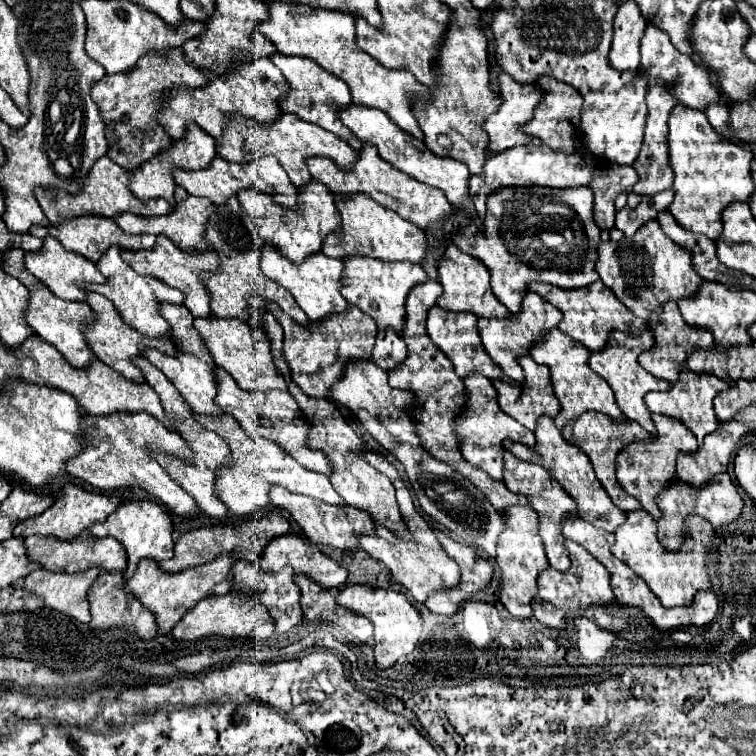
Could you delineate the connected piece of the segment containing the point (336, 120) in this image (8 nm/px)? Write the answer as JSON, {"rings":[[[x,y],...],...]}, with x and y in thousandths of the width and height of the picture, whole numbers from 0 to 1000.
{"rings":[[[366,70],[366,75],[358,75],[358,81],[372,91],[372,97],[377,99],[377,104],[385,112],[382,128],[372,131],[374,149],[390,149],[396,157],[401,157],[406,163],[417,163],[417,165],[422,165],[422,168],[443,176],[446,181],[451,181],[454,187],[459,187],[462,192],[467,192],[467,197],[472,197],[472,200],[480,197],[478,194],[480,189],[470,181],[470,176],[464,176],[451,163],[451,155],[448,155],[448,149],[464,139],[462,115],[451,104],[440,102],[438,97],[430,97],[422,86],[414,86],[414,81],[409,81],[403,75],[380,75],[380,73]]]}

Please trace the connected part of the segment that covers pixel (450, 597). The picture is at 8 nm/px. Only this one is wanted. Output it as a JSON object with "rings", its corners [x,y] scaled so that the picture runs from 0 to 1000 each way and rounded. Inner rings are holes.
{"rings":[[[599,779],[589,782],[589,784],[570,784],[567,792],[565,792],[565,806],[570,811],[581,811],[581,813],[591,813],[591,816],[599,816],[607,803],[612,800],[612,795],[618,795],[615,790],[607,790],[607,784]]]}

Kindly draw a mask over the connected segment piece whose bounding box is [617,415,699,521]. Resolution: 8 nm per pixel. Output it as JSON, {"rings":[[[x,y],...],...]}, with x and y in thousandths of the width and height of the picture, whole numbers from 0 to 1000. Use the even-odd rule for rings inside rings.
{"rings":[[[861,549],[869,565],[869,578],[864,578],[858,586],[853,589],[829,589],[824,594],[824,599],[816,604],[816,634],[821,639],[821,644],[837,655],[840,660],[848,663],[851,673],[866,687],[874,687],[874,673],[869,668],[869,655],[874,652],[874,647],[880,647],[882,642],[888,642],[893,636],[896,628],[896,602],[901,597],[909,599],[919,599],[922,597],[922,581],[917,581],[917,575],[911,573],[911,567],[906,567],[901,562],[901,557],[890,557],[888,552],[874,552],[874,549]]]}

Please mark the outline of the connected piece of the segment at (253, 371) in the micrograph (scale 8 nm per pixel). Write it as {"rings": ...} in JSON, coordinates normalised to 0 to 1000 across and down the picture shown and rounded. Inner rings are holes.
{"rings":[[[279,419],[279,422],[258,422],[258,435],[263,438],[263,443],[269,446],[282,478],[287,485],[298,488],[319,515],[329,515],[329,517],[340,517],[340,520],[356,520],[356,517],[374,517],[380,520],[380,507],[374,501],[374,496],[369,493],[358,467],[356,470],[340,470],[337,454],[343,448],[348,448],[348,438],[343,438],[343,443],[337,446],[335,435],[321,427],[321,425],[292,425],[290,419]]]}

